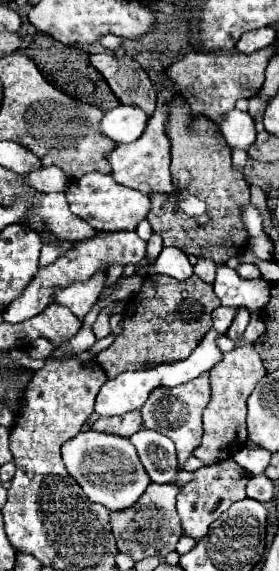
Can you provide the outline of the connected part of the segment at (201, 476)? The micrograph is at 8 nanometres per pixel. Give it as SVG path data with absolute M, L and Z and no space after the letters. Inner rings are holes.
M225 459L211 467L203 467L203 469L195 471L195 479L191 483L183 485L177 495L177 511L181 517L183 533L195 537L197 541L201 537L205 537L209 525L217 517L221 517L221 513L225 513L235 501L245 499L245 485L249 479L251 479L251 473L245 471L243 467L239 467L233 459Z

